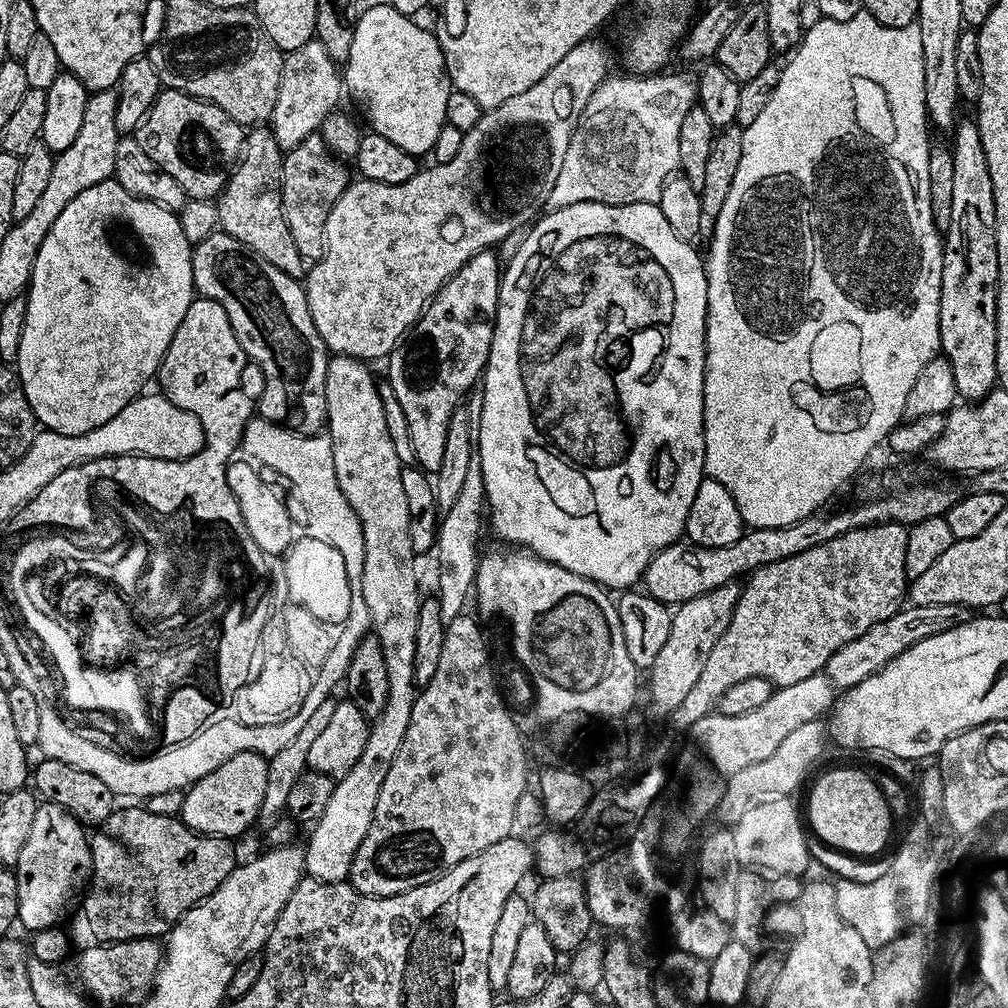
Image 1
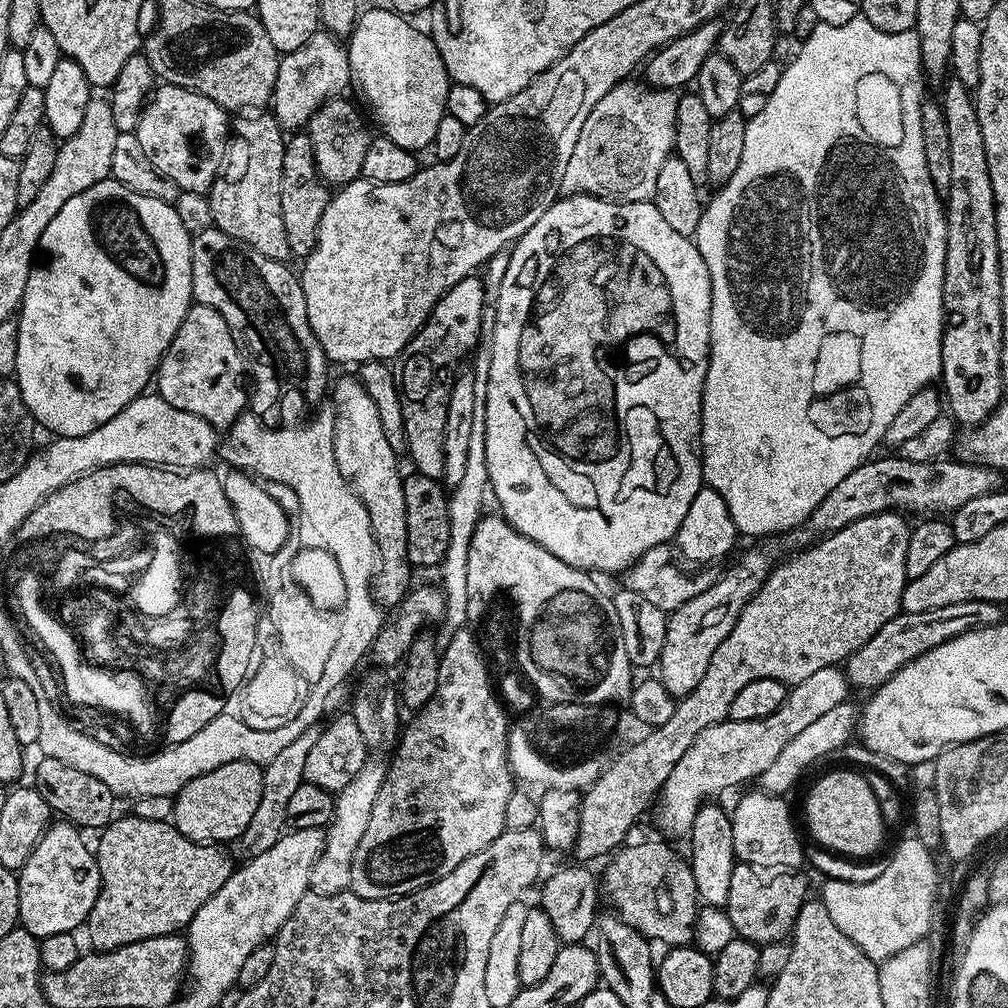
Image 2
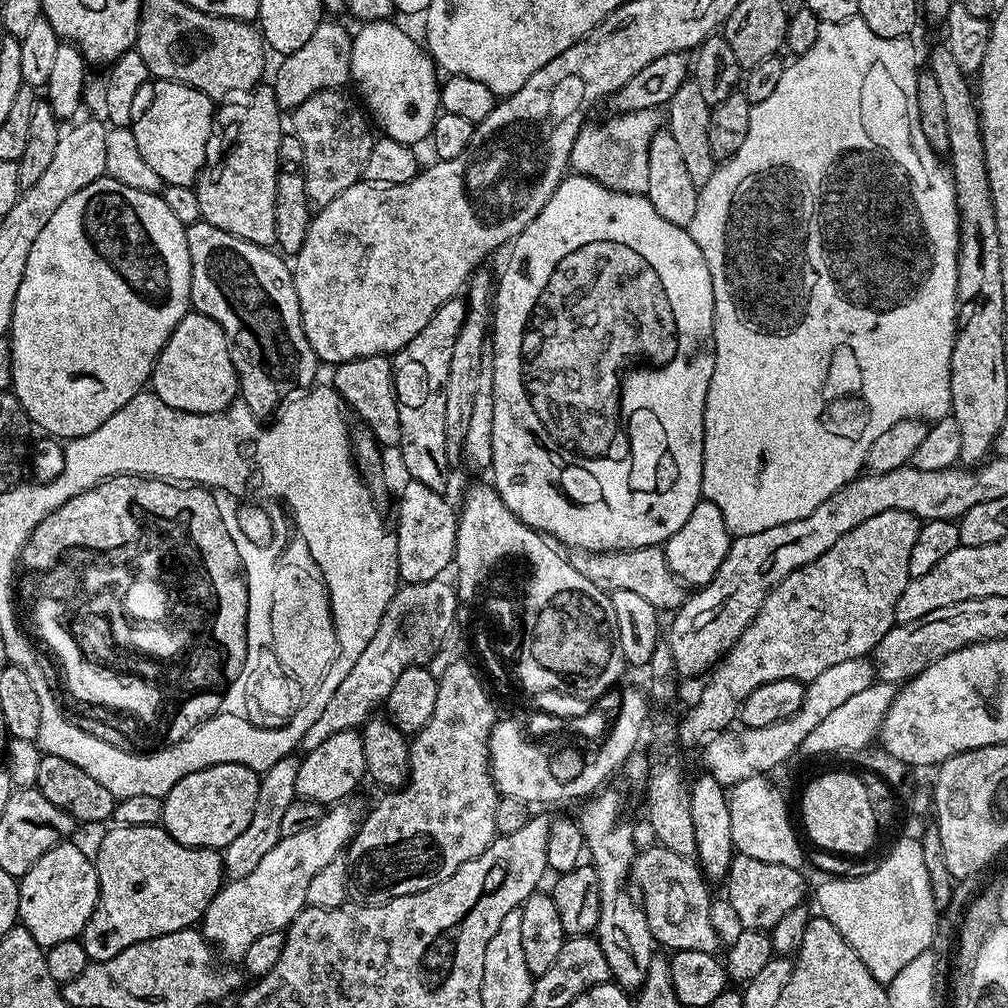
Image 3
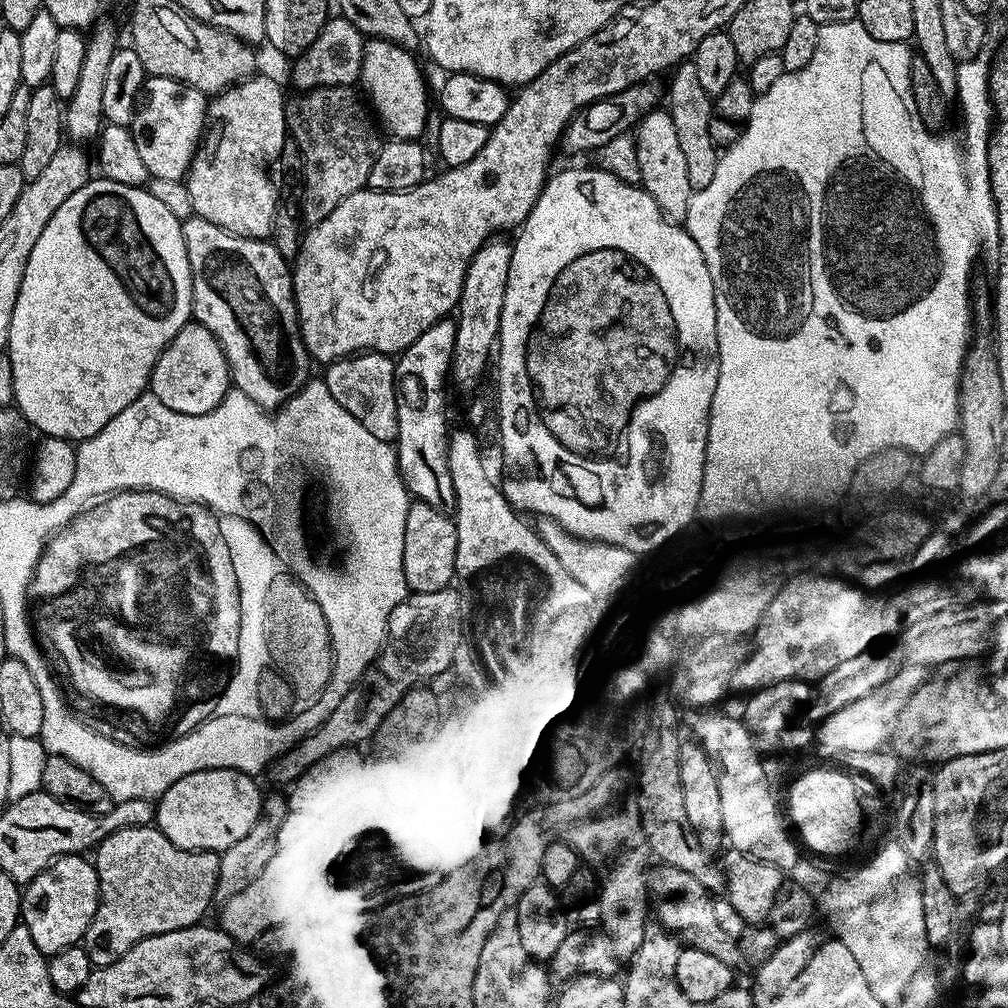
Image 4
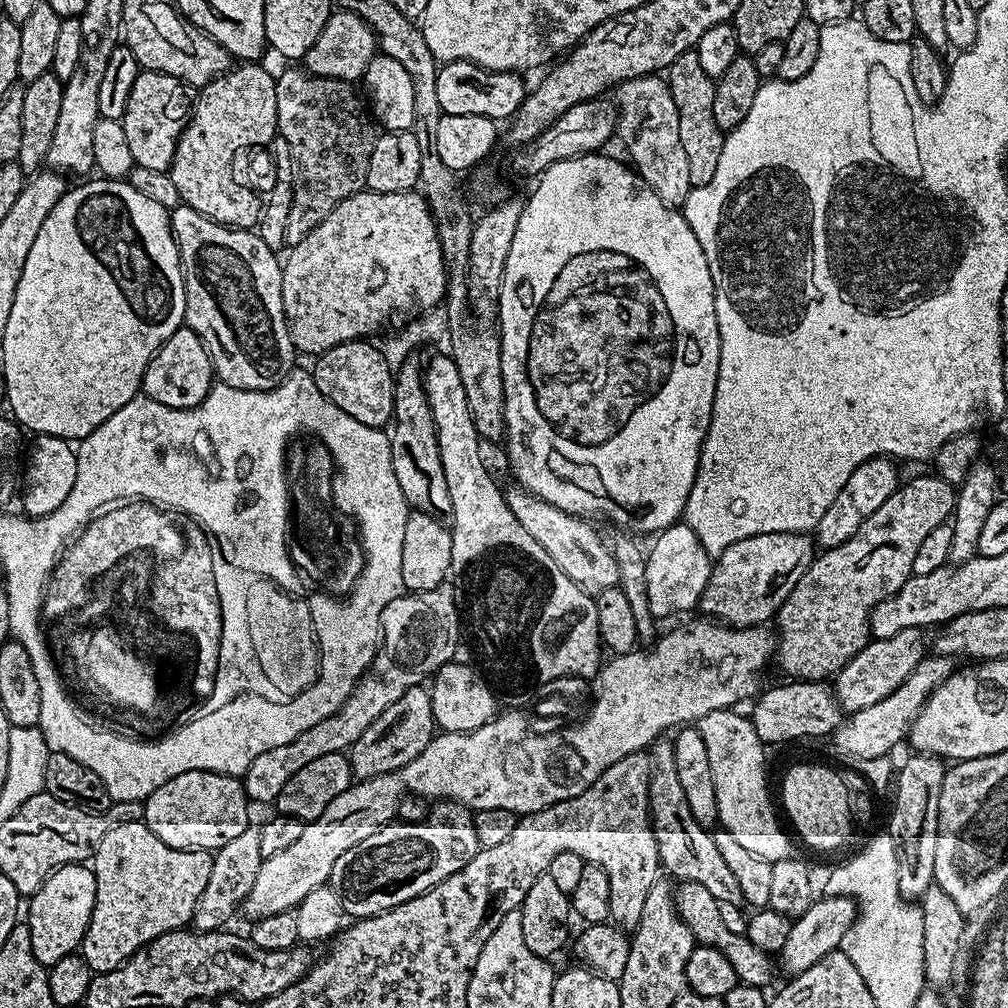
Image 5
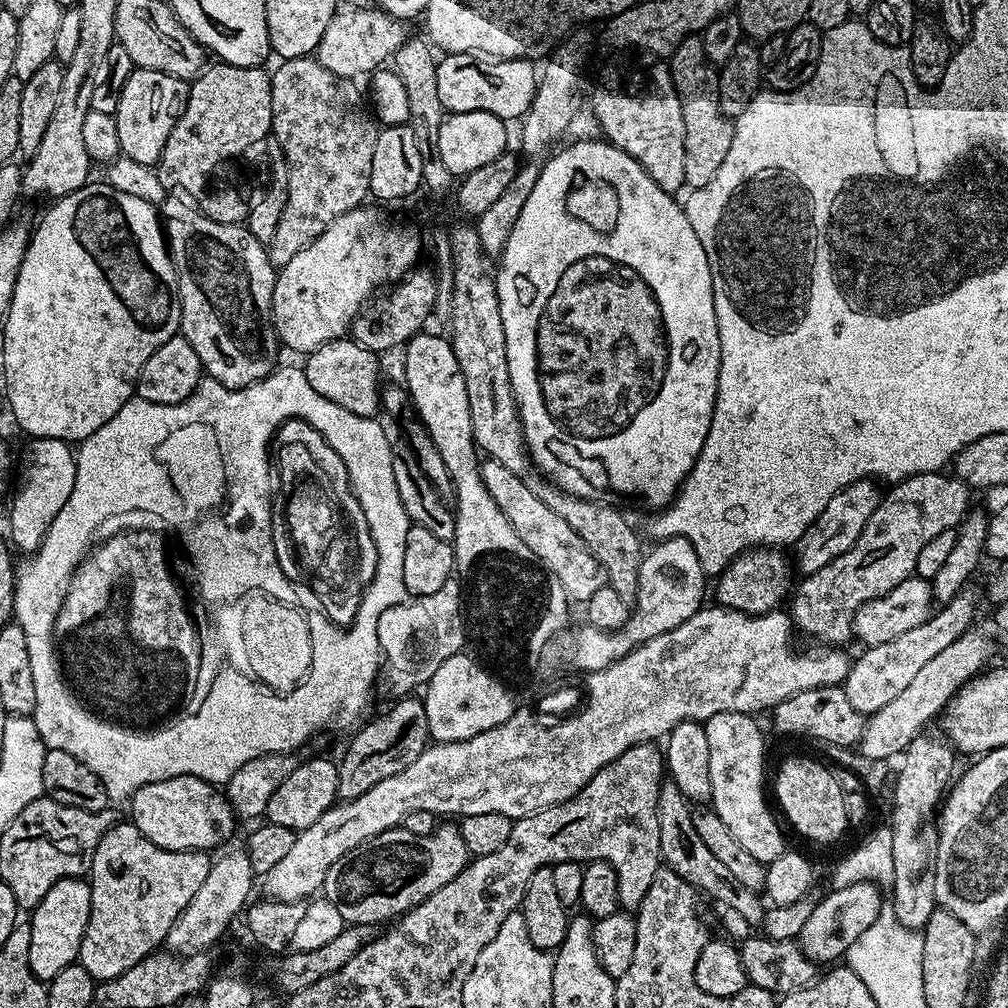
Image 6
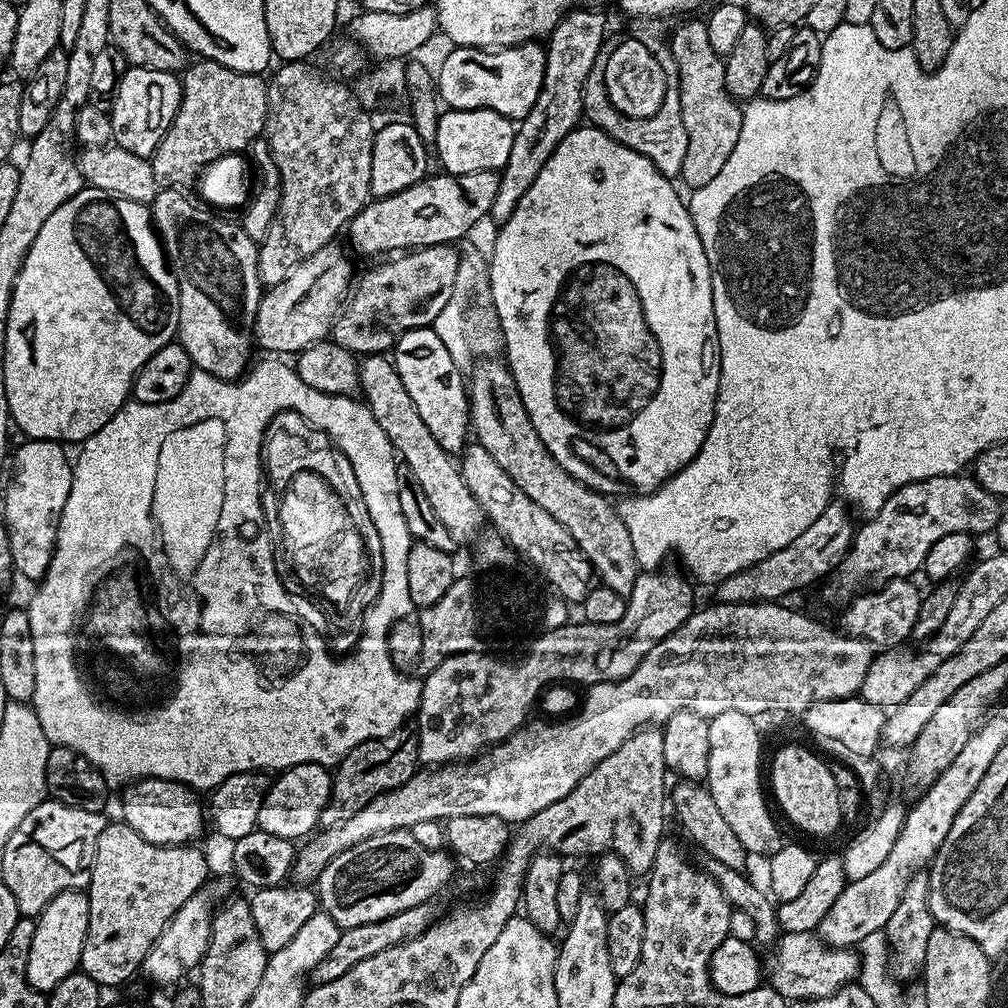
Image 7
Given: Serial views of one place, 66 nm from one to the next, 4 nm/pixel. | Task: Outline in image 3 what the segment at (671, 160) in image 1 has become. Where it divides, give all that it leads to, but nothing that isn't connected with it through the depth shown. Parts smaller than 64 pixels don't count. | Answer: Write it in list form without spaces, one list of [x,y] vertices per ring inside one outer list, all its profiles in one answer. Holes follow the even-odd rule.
[[[650,108],[614,115],[604,124],[589,123],[581,128],[571,148],[569,165],[577,175],[596,180],[612,192],[643,195],[649,186],[649,145],[661,129],[661,111]]]

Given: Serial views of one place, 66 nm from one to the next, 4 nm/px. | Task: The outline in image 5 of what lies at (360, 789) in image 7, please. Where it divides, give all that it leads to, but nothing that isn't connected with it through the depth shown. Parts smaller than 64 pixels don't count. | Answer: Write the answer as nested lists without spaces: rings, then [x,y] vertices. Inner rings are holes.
[[[424,686],[406,690],[406,694],[402,694],[398,702],[390,702],[390,706],[386,706],[386,710],[382,710],[382,714],[378,714],[378,718],[370,722],[366,730],[362,730],[362,738],[352,744],[347,757],[352,764],[353,777],[356,780],[369,780],[414,762],[414,758],[426,750],[437,732],[431,691]]]

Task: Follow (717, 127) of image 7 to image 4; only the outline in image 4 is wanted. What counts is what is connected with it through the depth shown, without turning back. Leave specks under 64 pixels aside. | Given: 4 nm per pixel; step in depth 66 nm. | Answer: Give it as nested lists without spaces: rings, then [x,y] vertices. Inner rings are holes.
[[[691,62],[675,65],[671,73],[672,81],[666,84],[666,110],[674,118],[674,131],[678,133],[678,143],[682,145],[682,155],[686,158],[686,171],[690,174],[692,189],[710,186],[718,159],[718,146],[710,136],[713,97],[702,90],[696,67]],[[676,72],[676,73],[675,73]],[[668,100],[668,104],[667,104]]]

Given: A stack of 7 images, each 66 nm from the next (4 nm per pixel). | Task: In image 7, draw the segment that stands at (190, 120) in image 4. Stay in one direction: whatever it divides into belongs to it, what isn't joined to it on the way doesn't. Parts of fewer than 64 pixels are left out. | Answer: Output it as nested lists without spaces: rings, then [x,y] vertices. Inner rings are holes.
[[[129,67],[112,98],[112,138],[115,147],[150,158],[170,130],[180,105],[181,77],[174,72]]]

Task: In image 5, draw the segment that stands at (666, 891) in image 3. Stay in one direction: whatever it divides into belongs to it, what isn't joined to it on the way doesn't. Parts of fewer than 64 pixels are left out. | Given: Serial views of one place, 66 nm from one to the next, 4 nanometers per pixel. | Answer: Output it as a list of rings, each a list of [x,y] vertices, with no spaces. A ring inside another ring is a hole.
[[[680,882],[675,885],[674,895],[676,912],[692,931],[697,945],[709,944],[711,948],[725,955],[730,961],[730,966],[734,966],[734,974],[741,985],[761,990],[767,989],[767,984],[772,980],[773,957],[767,952],[758,950],[758,946],[750,942],[747,934],[734,934],[734,930],[729,930],[723,924],[720,901],[714,898],[714,894],[707,892],[703,886],[698,886],[698,882]]]

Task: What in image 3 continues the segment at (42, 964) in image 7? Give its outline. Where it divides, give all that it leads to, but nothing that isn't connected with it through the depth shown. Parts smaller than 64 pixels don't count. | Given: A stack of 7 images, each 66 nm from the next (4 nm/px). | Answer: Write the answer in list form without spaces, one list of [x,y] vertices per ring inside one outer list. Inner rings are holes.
[[[61,842],[46,850],[46,854],[42,854],[42,858],[38,858],[38,862],[34,862],[27,874],[18,880],[19,923],[26,930],[30,930],[30,934],[34,934],[34,942],[38,942],[45,950],[50,946],[58,946],[58,942],[77,939],[83,933],[88,919],[94,914],[100,897],[100,883],[93,857],[89,853],[87,856],[78,845],[72,843]]]

